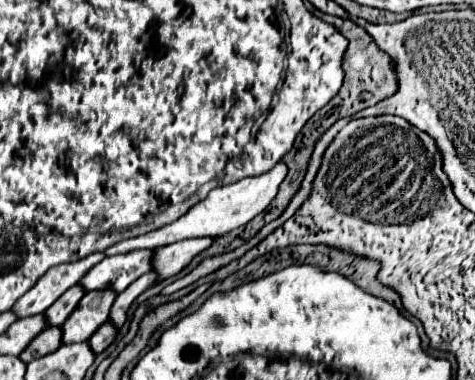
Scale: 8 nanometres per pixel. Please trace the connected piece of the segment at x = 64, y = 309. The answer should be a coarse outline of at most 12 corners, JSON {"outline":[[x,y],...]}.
{"outline":[[67,289],[47,311],[49,325],[63,325],[87,291]]}

